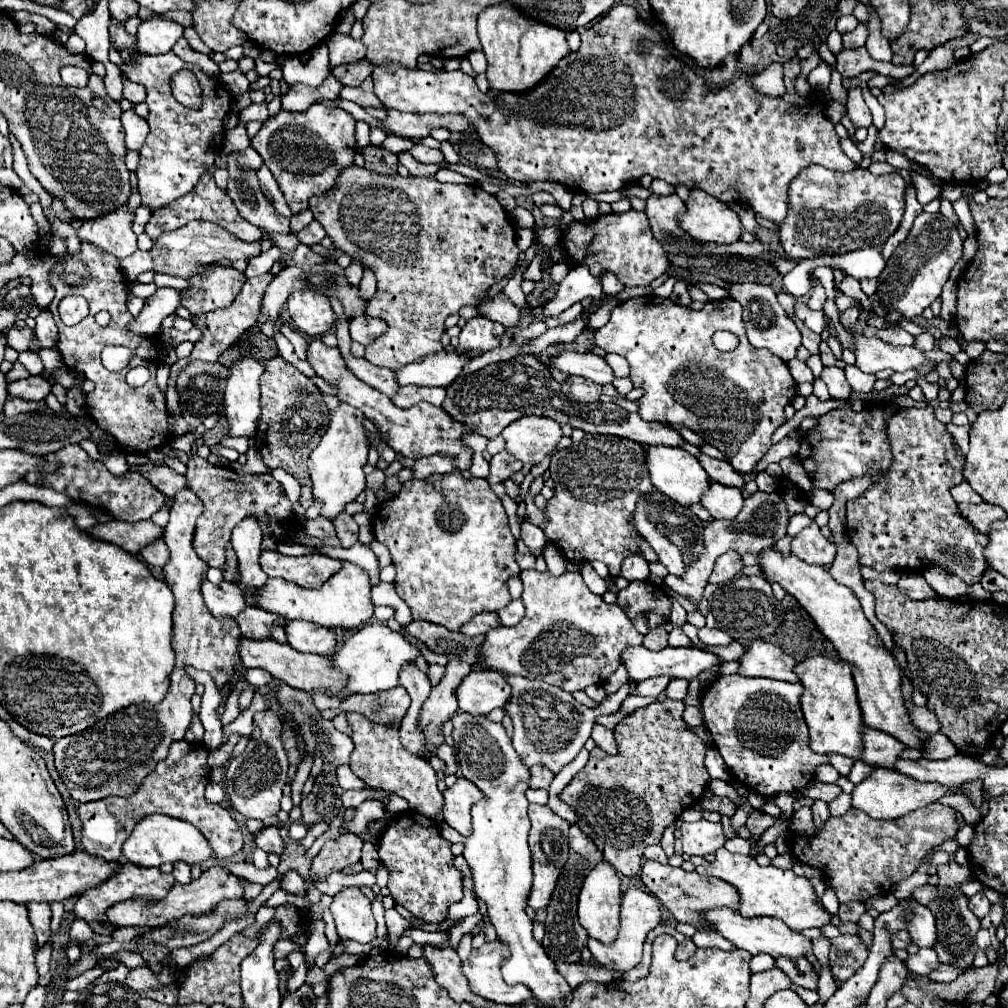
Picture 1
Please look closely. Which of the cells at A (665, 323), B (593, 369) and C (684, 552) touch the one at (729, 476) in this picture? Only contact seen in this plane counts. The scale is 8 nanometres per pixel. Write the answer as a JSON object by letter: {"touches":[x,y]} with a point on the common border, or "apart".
{"A":{"touches":[732,467]},"B":"apart","C":"apart"}

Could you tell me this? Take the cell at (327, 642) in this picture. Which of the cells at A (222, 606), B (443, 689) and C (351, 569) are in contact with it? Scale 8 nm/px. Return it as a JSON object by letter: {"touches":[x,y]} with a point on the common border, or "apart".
{"A":"apart","B":"apart","C":{"touches":[313,623]}}

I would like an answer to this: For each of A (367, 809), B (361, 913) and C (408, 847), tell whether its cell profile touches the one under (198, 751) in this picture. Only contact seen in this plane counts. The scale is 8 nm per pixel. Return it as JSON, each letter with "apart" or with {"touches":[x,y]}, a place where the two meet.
{"A":"apart","B":"apart","C":"apart"}

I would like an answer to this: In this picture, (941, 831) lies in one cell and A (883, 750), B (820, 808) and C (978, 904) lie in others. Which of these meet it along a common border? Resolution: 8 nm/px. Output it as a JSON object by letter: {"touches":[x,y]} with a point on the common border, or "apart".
{"A":"apart","B":{"touches":[825,823]},"C":"apart"}

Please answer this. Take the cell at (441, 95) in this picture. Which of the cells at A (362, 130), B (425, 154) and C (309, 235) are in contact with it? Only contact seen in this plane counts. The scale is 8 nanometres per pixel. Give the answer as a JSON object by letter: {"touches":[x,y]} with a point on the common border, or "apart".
{"A":"apart","B":"apart","C":"apart"}

